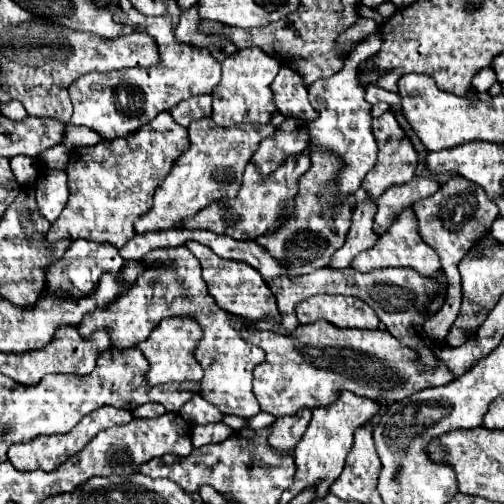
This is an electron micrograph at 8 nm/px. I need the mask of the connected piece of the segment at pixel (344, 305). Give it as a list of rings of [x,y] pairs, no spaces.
[[[312,296],[296,308],[300,324],[312,324],[316,320],[326,320],[338,328],[358,328],[376,330],[380,320],[376,312],[360,298],[340,298],[340,296]]]

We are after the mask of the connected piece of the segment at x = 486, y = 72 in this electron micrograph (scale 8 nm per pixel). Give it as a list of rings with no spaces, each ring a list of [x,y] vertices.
[[[482,68],[482,70],[472,78],[472,86],[474,86],[478,92],[488,92],[494,82],[496,82],[496,74],[492,74],[492,68]]]

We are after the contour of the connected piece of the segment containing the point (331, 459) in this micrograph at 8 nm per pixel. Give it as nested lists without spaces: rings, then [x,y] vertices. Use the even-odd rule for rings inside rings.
[[[350,392],[340,394],[340,398],[330,406],[312,410],[312,420],[308,424],[308,430],[304,432],[304,438],[298,442],[293,452],[296,474],[294,474],[294,484],[288,488],[288,496],[312,488],[316,492],[316,498],[324,498],[332,482],[340,476],[340,470],[344,468],[346,454],[352,448],[354,430],[370,422],[376,412],[378,412],[378,402],[370,398],[360,398]]]

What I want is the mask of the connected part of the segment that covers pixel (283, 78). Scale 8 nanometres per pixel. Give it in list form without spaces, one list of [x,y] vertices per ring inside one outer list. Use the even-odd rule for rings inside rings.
[[[282,66],[272,82],[272,92],[280,114],[300,118],[304,122],[312,122],[318,116],[308,102],[308,90],[302,86],[300,76],[294,70]]]

